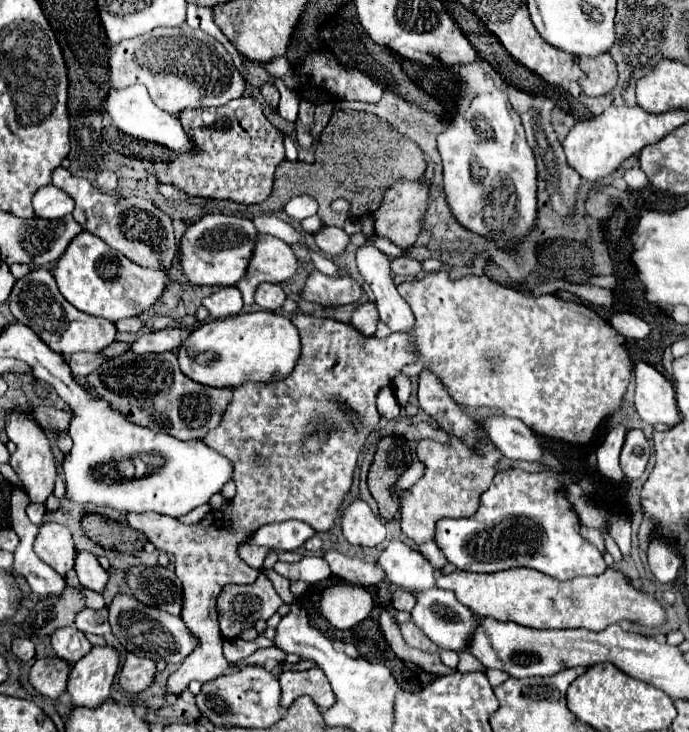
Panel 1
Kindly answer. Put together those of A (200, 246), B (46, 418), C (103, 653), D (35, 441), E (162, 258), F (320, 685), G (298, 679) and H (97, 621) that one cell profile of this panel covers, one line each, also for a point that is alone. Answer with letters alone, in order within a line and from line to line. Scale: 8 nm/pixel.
A
B
C
D
E
F G
H

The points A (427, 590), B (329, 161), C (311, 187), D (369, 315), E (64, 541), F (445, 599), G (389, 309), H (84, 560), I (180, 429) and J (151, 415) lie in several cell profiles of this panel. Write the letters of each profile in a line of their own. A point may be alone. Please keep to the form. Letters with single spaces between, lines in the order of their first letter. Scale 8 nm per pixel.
A F
B C
D
E
G
H
I J

